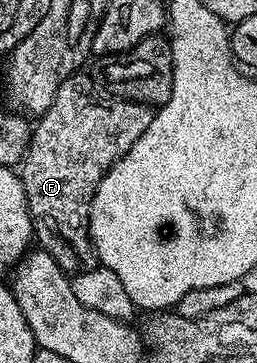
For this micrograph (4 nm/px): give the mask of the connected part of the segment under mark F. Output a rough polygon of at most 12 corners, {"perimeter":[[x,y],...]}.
{"perimeter":[[69,76],[21,177],[34,241],[96,265],[97,184],[155,110]]}

